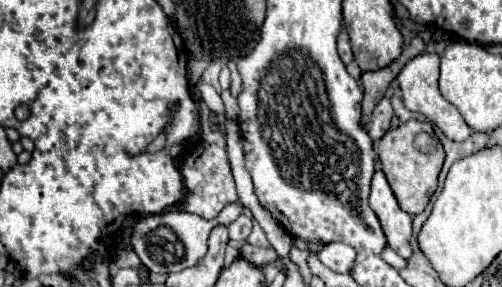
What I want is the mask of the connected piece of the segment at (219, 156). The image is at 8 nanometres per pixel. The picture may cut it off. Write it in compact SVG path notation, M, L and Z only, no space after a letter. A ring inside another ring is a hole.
M199 144L183 162L181 166L181 176L183 176L183 184L185 184L185 196L183 200L177 204L179 210L183 212L191 212L197 214L205 220L215 218L227 204L237 202L237 190L235 190L235 180L229 168L229 160L227 160L227 152L221 146L215 144Z

